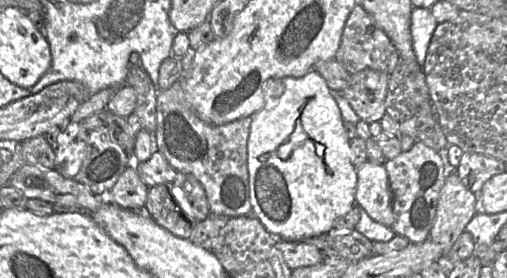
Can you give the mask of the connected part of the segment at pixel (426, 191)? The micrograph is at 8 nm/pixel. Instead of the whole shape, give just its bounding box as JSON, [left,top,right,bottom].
[384,141,448,243]

